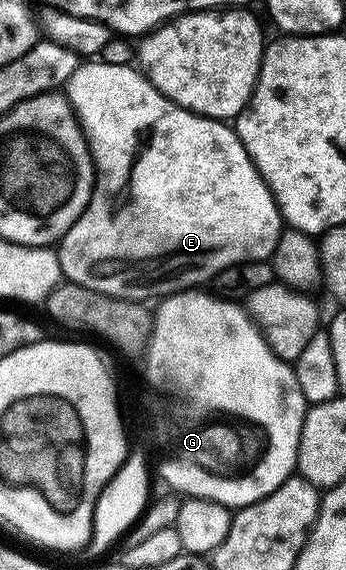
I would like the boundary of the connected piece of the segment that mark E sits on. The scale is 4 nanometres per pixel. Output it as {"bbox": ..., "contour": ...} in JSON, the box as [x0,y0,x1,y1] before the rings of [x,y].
{"bbox":[56,59,283,299],"contour":[[[89,59],[78,64],[77,70],[69,76],[67,96],[69,104],[73,106],[73,112],[77,114],[77,120],[81,122],[81,132],[89,143],[89,155],[93,158],[95,166],[95,180],[93,196],[90,197],[87,207],[81,212],[77,222],[65,232],[56,250],[66,282],[82,285],[112,297],[149,299],[145,297],[153,297],[156,293],[168,295],[178,290],[189,291],[194,287],[204,286],[201,285],[204,281],[212,282],[225,269],[272,258],[273,248],[276,247],[283,232],[281,213],[277,210],[277,204],[273,202],[273,196],[265,186],[264,179],[253,166],[253,160],[247,155],[243,143],[230,126],[229,129],[225,126],[228,124],[224,120],[201,117],[189,109],[179,107],[171,99],[164,97],[149,82],[144,72],[138,71],[133,65],[112,65],[100,59]]]}

